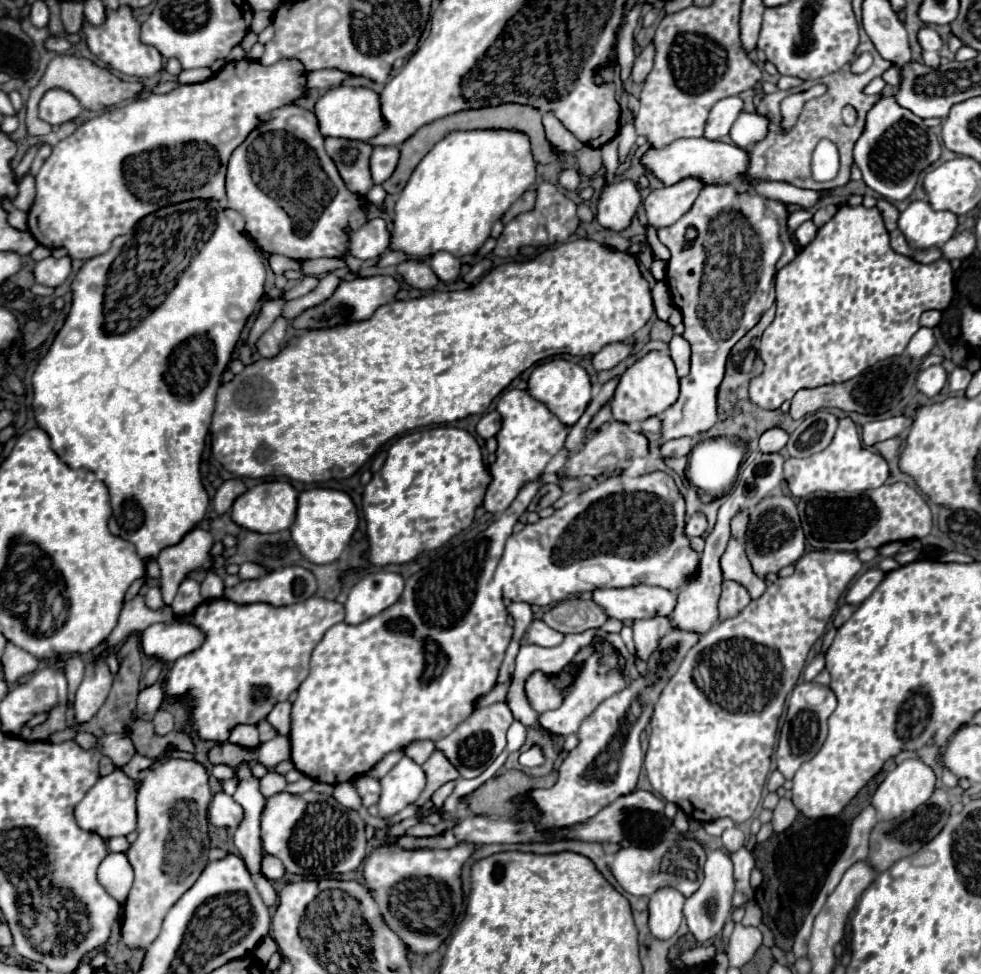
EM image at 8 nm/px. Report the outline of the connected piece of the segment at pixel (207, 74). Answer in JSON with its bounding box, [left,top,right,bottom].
[178,68,213,84]

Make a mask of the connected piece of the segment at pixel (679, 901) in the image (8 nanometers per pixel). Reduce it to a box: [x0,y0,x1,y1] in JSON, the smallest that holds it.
[649,888,685,940]

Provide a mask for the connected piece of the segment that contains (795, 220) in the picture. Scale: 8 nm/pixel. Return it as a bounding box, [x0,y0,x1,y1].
[787,210,813,232]

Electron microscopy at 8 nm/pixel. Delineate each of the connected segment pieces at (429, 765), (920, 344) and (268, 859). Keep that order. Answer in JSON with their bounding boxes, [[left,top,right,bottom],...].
[[421,750,459,792],[906,328,936,359],[261,854,285,880]]

